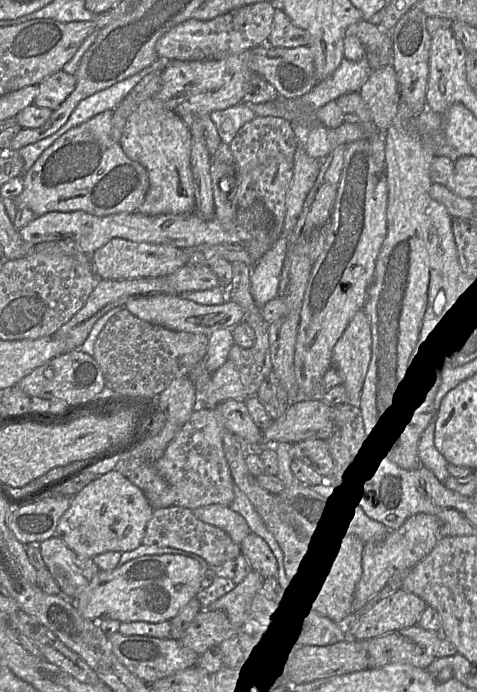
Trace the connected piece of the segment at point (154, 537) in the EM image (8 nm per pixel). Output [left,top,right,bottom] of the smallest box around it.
[141,506,241,566]

